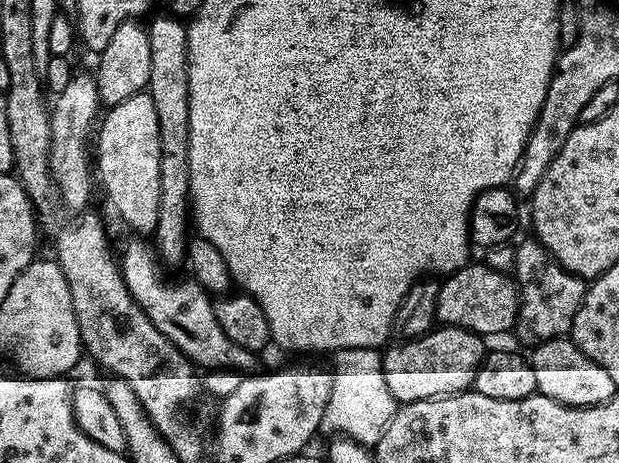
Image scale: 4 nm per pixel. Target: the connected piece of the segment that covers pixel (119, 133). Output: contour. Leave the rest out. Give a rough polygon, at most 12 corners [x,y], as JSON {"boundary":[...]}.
{"boundary":[[147,92],[108,107],[95,174],[138,235],[159,220],[159,116]]}

